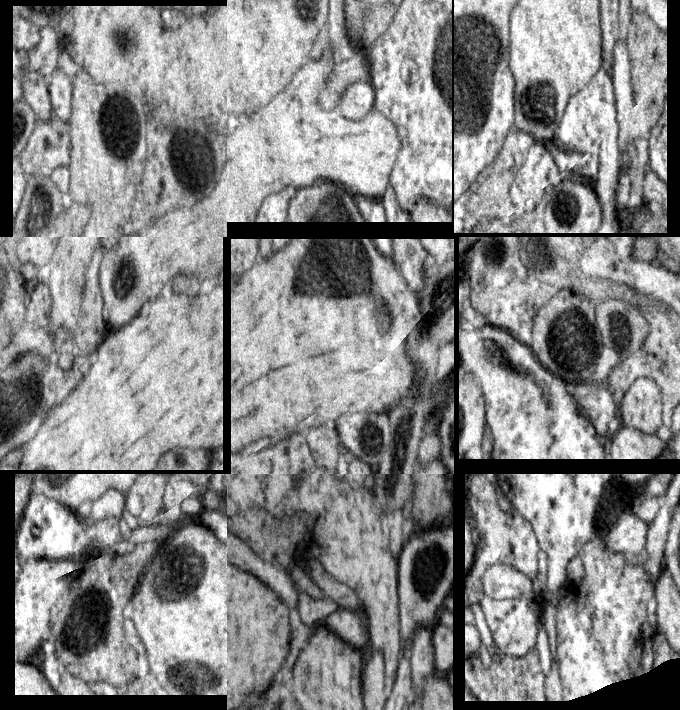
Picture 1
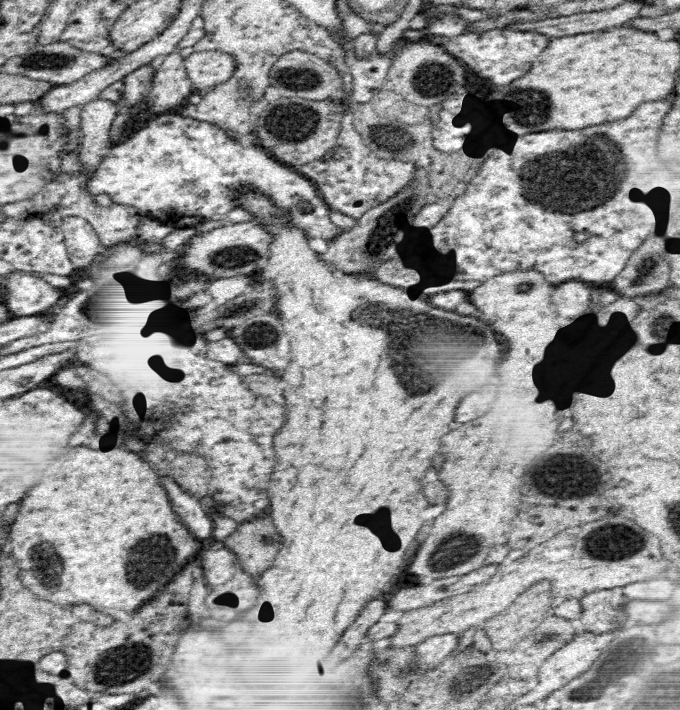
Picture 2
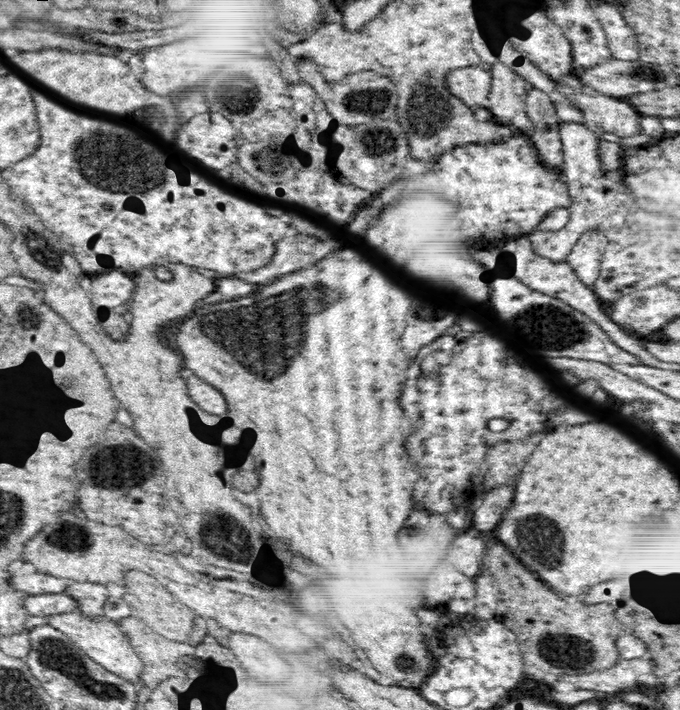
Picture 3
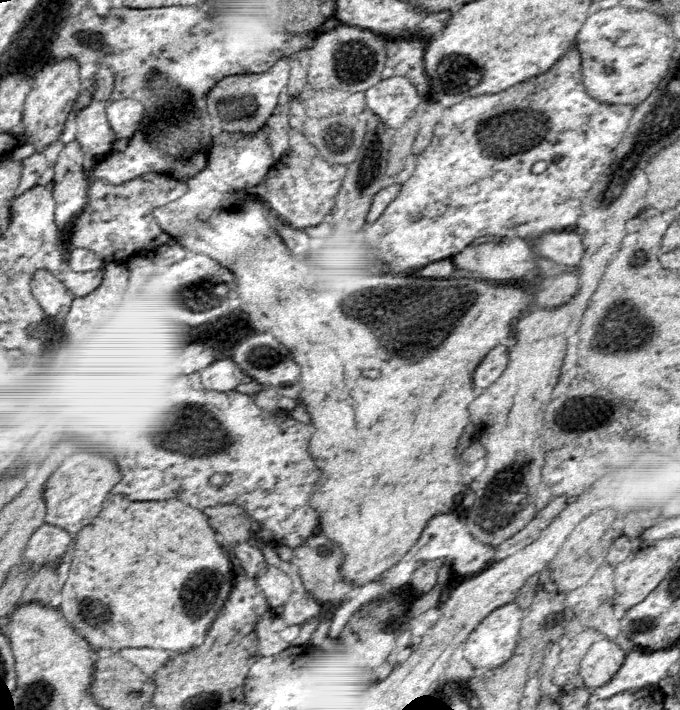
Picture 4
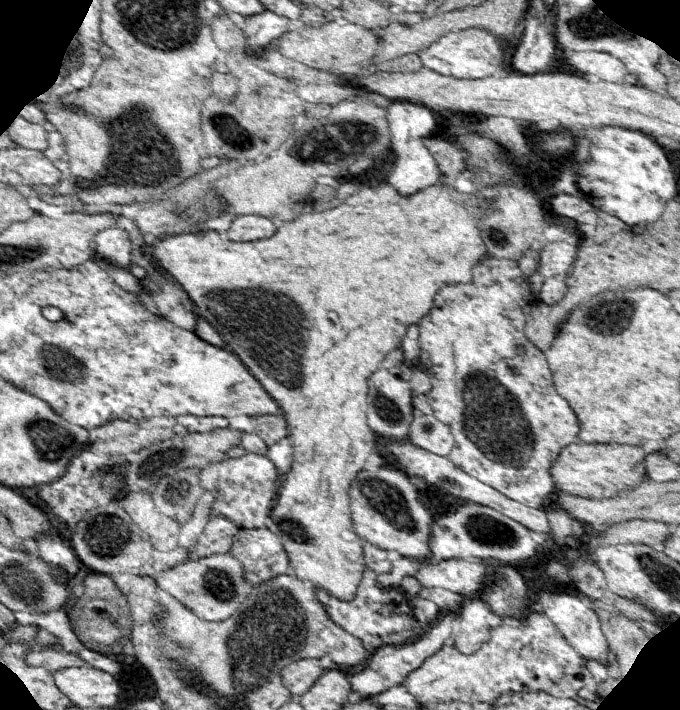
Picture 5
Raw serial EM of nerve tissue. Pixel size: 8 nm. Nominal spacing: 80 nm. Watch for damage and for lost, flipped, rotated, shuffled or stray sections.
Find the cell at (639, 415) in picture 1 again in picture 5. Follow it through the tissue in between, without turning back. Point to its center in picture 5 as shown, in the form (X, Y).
(297, 676)

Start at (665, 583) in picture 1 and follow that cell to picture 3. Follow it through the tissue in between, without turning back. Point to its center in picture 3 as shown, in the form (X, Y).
(676, 101)

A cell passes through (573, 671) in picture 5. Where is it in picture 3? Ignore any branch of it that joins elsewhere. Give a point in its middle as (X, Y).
(644, 249)

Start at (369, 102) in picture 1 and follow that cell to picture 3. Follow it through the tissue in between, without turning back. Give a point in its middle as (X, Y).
(112, 288)

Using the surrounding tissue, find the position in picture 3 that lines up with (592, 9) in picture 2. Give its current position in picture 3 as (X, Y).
(79, 22)

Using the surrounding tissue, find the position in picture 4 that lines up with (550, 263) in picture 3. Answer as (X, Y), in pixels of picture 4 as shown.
(92, 299)

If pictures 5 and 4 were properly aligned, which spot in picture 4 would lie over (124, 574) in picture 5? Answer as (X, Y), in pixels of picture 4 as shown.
(308, 49)

